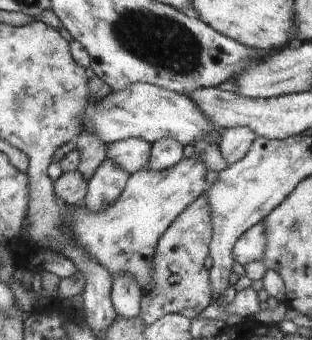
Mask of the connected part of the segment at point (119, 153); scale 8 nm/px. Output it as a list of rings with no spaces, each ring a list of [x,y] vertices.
[[[128,138],[110,144],[107,158],[117,162],[129,175],[147,168],[152,145],[141,138]]]

